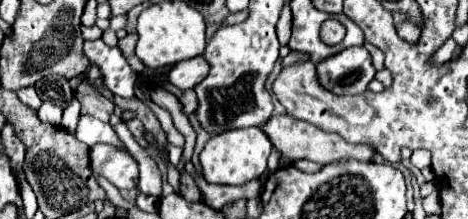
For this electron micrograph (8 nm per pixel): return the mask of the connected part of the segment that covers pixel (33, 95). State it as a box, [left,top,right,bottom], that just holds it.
[18,87,42,111]

